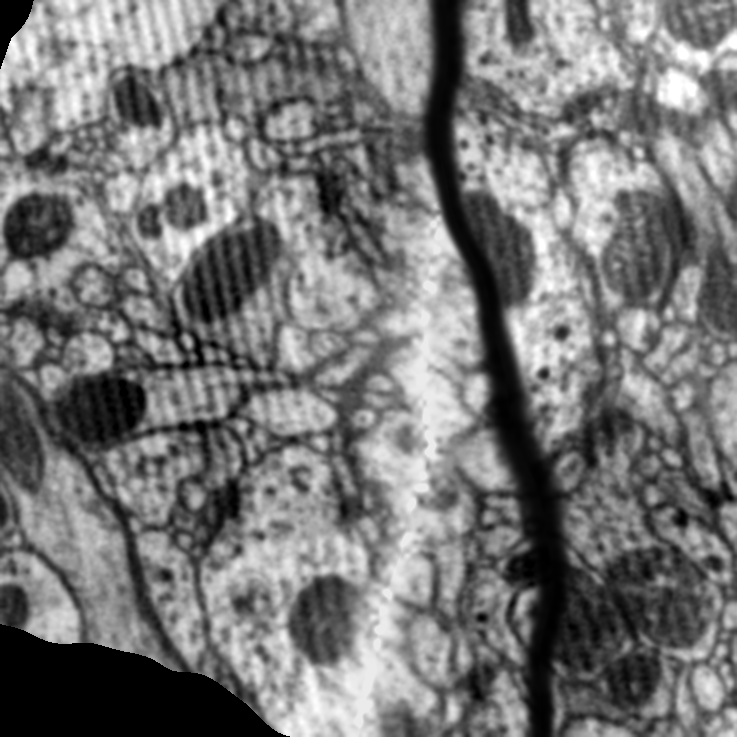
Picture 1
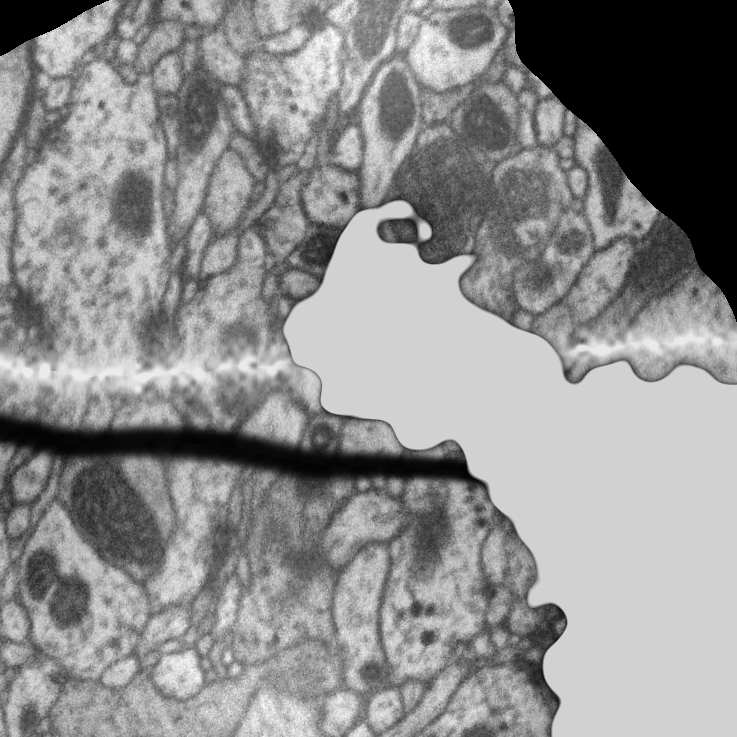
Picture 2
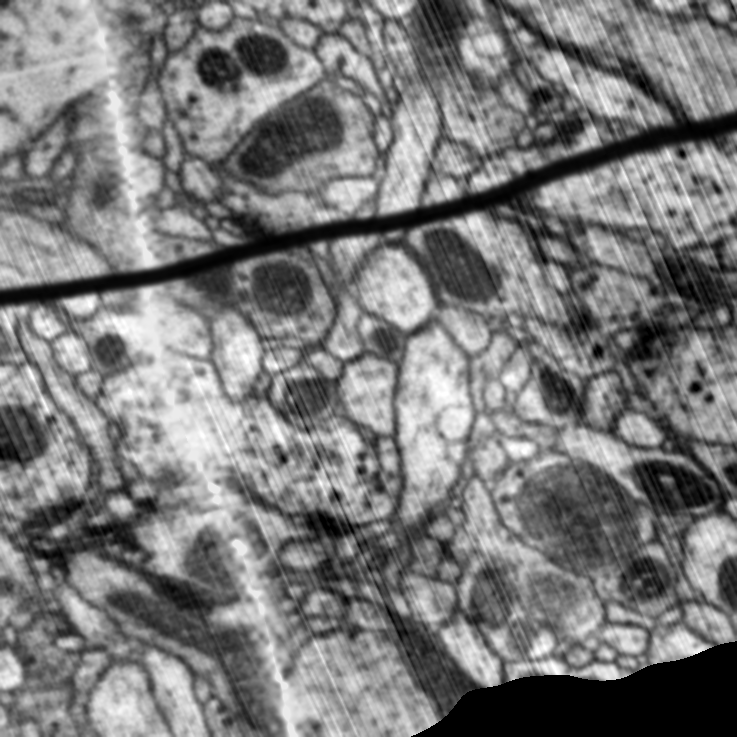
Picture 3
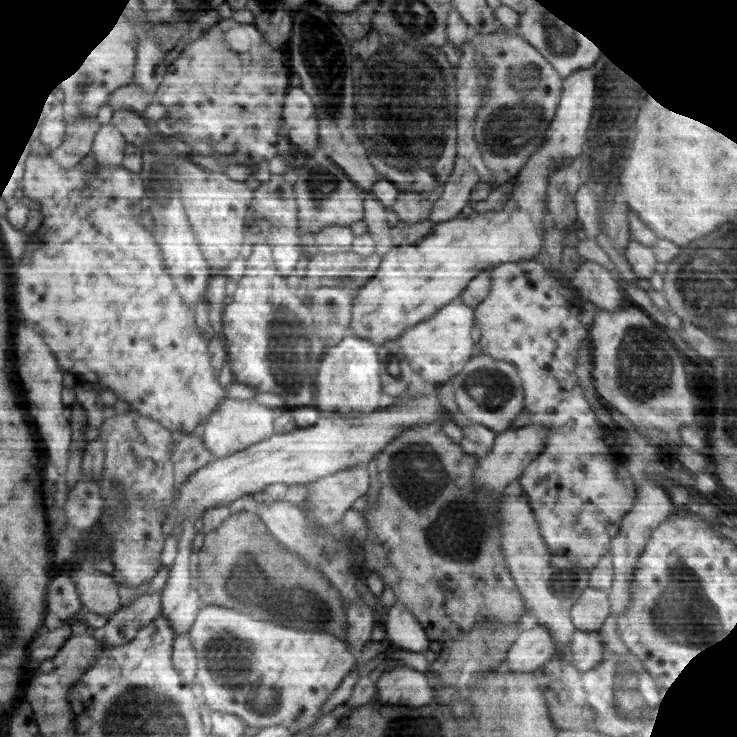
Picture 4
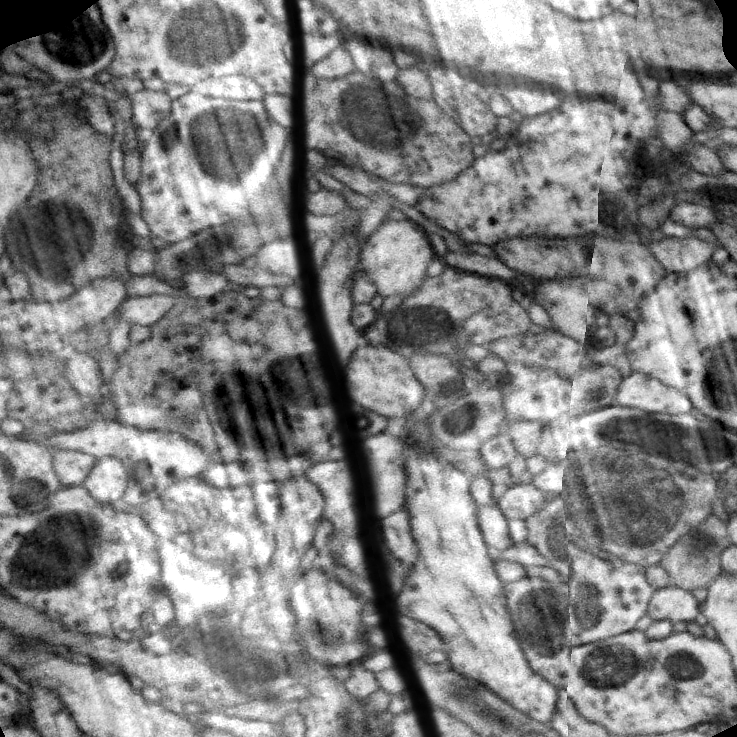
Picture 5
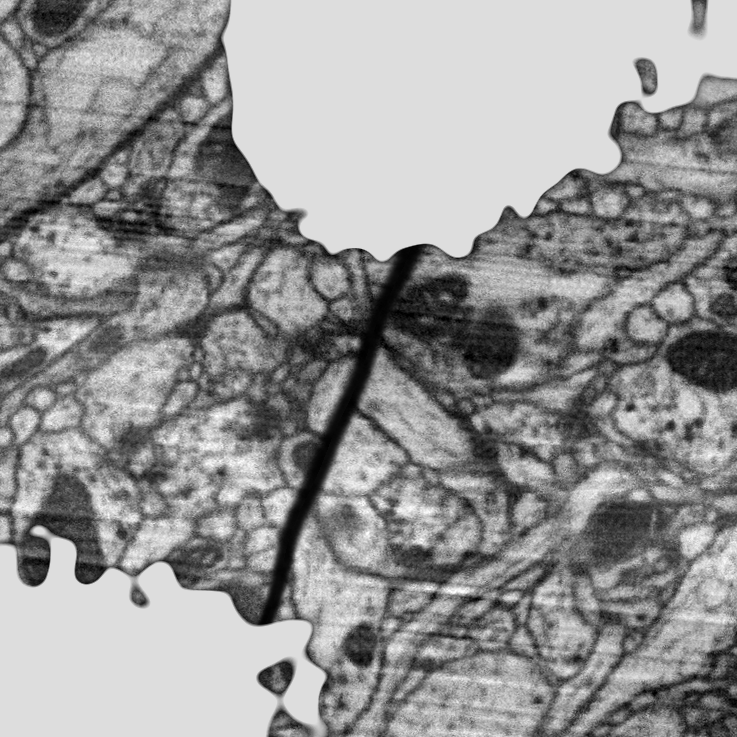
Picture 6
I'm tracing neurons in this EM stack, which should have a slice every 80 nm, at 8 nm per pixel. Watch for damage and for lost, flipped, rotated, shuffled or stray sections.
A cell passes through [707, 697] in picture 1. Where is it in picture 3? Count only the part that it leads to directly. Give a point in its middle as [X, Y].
[627, 639]

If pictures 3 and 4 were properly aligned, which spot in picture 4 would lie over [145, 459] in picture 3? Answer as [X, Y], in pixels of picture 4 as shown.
[623, 492]

